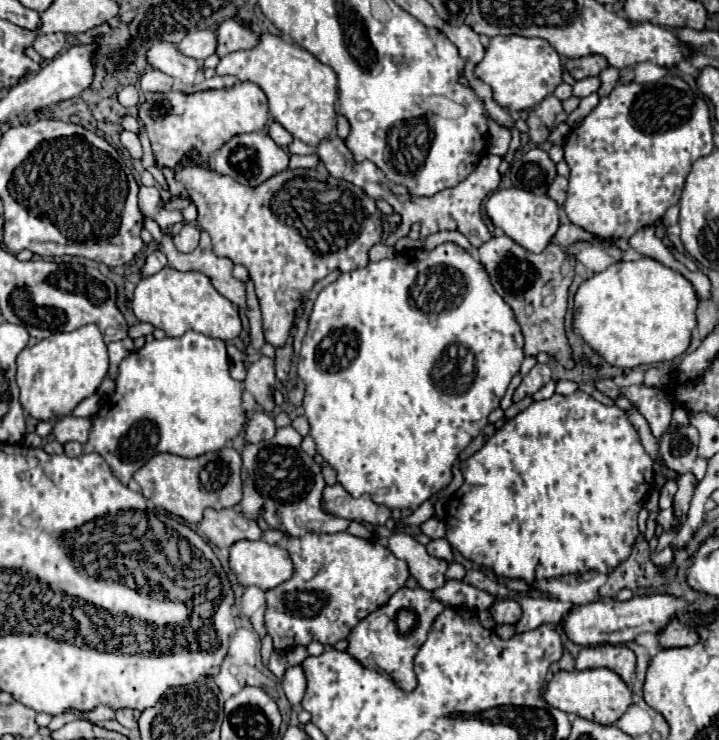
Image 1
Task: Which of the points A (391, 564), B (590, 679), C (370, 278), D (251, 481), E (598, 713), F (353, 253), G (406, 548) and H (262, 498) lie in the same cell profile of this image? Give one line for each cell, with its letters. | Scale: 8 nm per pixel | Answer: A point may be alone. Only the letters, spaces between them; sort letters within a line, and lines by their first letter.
A
B E
C
D H
F
G

